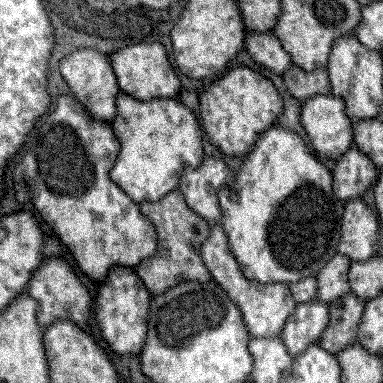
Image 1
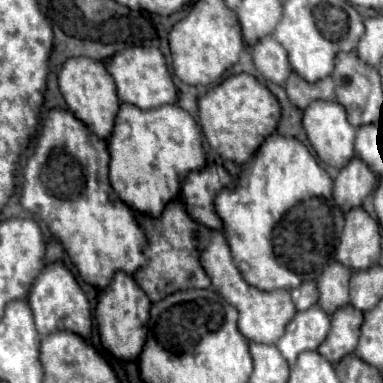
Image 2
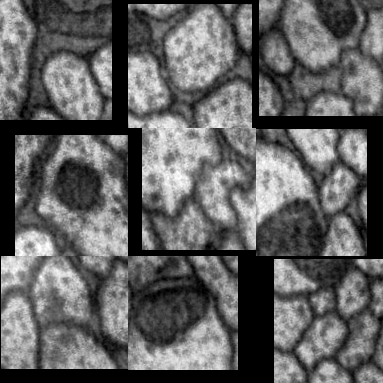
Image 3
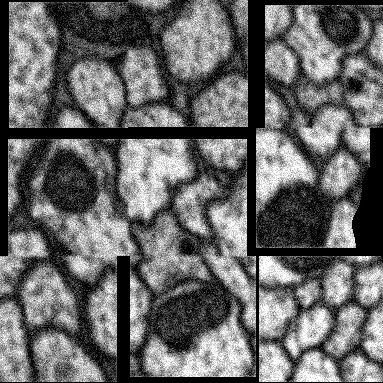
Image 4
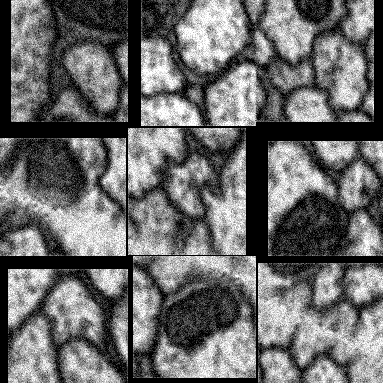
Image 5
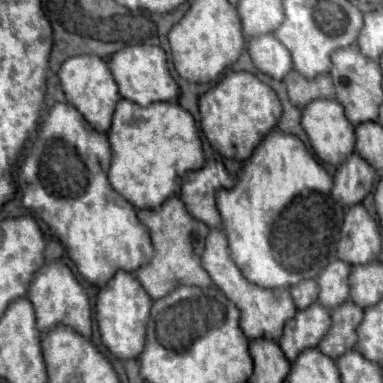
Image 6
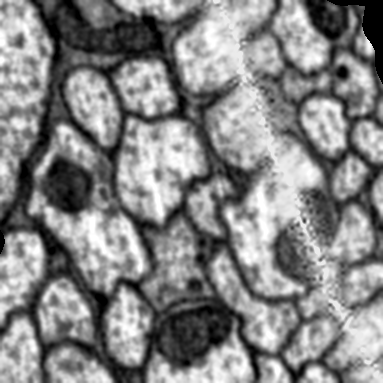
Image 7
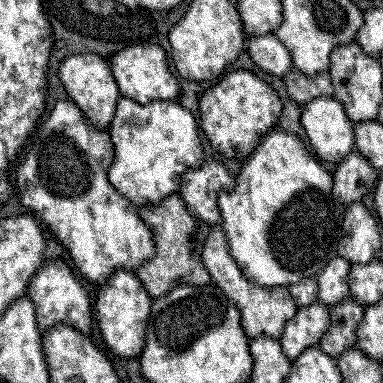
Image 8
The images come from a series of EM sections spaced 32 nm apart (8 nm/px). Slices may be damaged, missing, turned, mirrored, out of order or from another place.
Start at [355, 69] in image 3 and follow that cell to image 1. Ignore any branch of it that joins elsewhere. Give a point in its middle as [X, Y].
[357, 74]

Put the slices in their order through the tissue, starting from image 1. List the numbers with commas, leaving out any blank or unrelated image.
1, 5, 8, 6, 4, 2, 7, 3

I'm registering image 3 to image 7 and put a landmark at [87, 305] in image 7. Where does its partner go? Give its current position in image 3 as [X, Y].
[83, 282]

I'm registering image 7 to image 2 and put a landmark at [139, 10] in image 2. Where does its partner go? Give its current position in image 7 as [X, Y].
[143, 19]

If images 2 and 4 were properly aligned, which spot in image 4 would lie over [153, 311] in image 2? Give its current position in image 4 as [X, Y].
[155, 305]

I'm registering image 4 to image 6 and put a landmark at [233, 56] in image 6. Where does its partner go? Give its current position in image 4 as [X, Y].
[225, 55]

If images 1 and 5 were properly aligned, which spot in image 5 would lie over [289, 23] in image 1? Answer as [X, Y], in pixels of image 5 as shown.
[273, 13]

